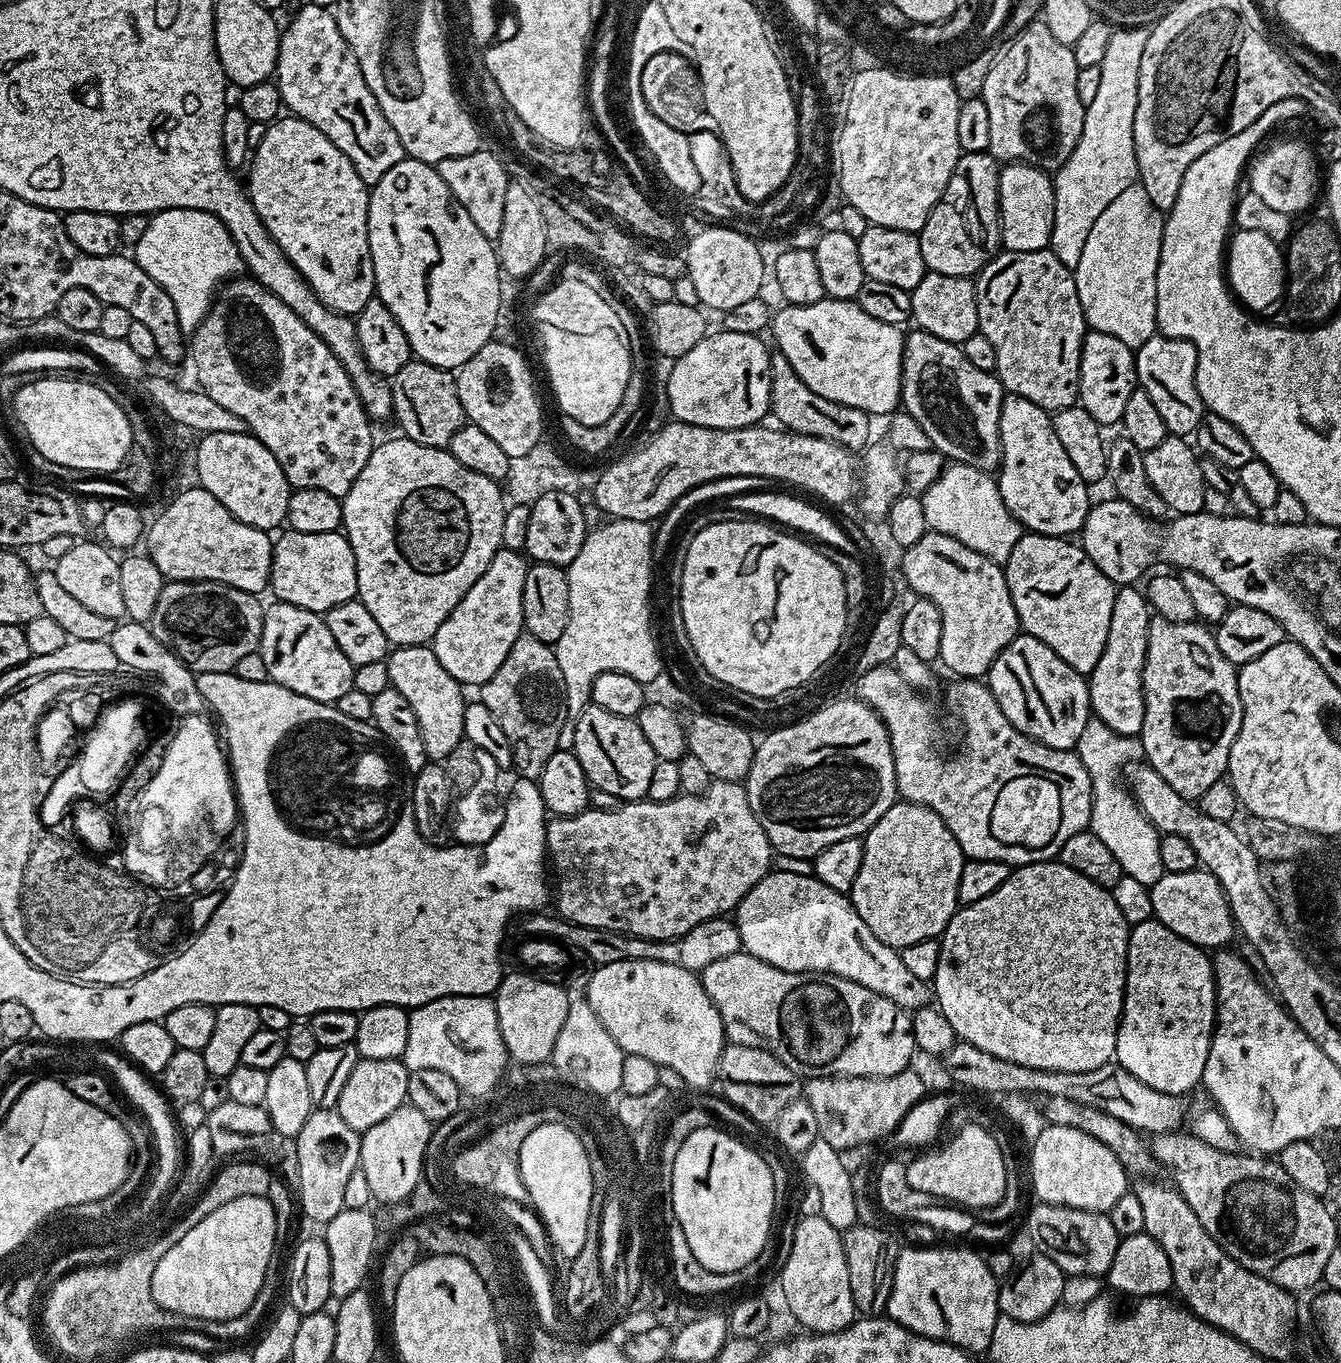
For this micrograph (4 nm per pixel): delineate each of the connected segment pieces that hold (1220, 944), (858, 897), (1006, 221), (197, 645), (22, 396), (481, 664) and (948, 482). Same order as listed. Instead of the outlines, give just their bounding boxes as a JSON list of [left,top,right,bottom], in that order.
[[1150,870,1234,950],[850,802,966,950],[998,162,1056,252],[150,580,265,673],[12,378,134,473],[430,548,530,686],[923,463,1018,565]]

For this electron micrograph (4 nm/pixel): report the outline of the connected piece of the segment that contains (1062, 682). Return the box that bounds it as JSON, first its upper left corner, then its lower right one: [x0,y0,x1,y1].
[986,634,1092,750]

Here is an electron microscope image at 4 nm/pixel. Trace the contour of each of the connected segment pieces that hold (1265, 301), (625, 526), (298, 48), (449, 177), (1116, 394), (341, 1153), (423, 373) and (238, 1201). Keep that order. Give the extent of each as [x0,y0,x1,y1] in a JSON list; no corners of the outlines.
[[1226,229,1287,312],[554,519,662,722],[274,2,406,184],[435,150,510,241],[1079,331,1138,426],[295,1108,361,1226],[390,359,466,449],[152,1196,276,1320]]

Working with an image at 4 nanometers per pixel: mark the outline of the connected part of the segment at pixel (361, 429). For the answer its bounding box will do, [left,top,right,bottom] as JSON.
[190,278,374,498]

